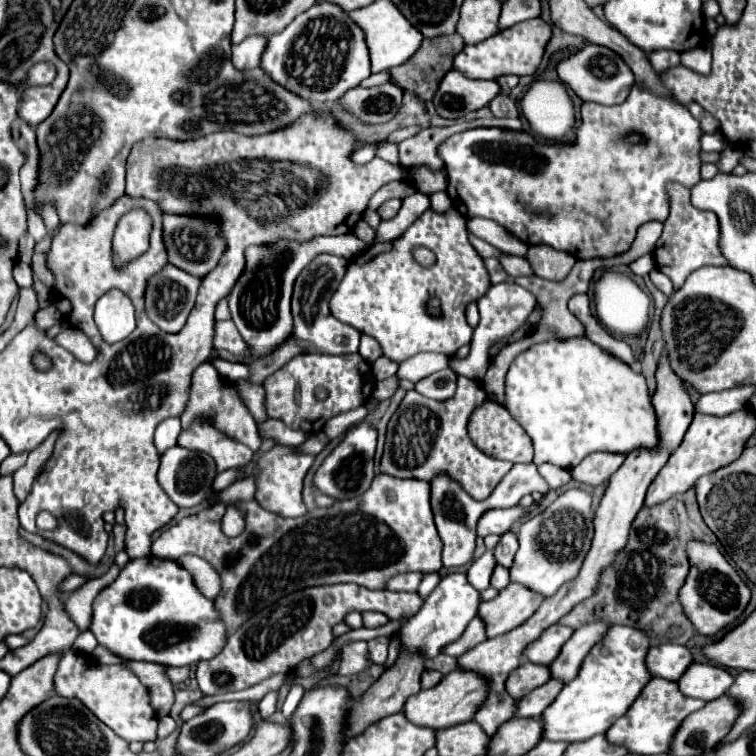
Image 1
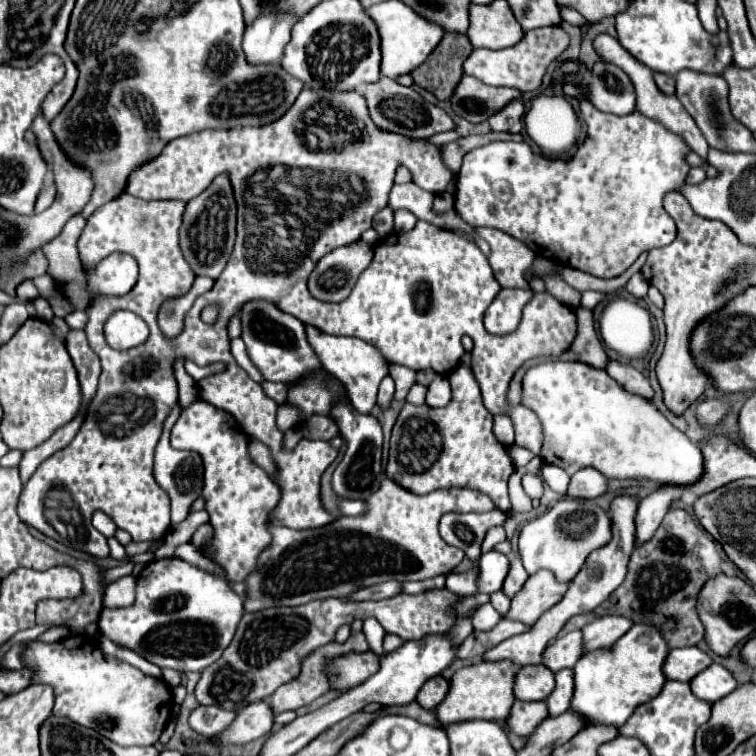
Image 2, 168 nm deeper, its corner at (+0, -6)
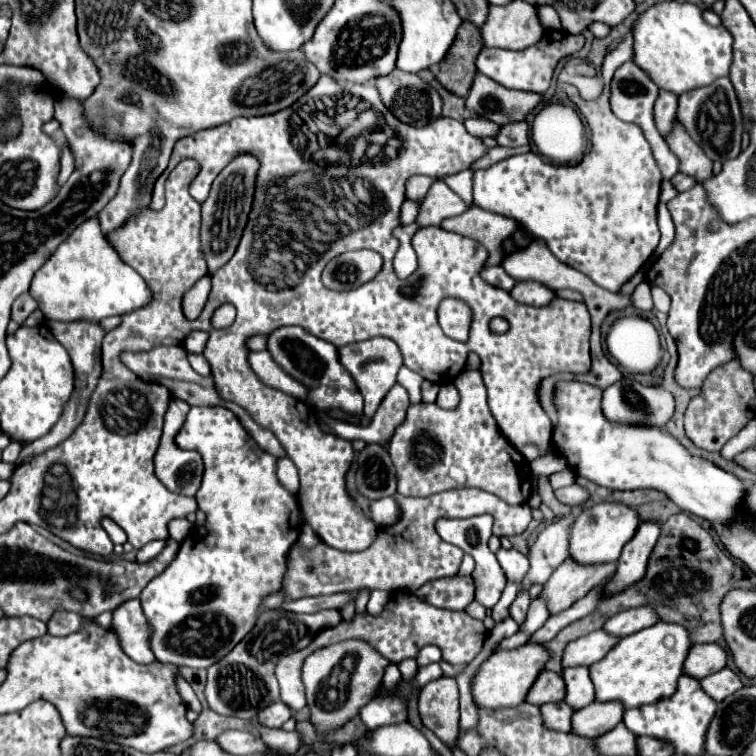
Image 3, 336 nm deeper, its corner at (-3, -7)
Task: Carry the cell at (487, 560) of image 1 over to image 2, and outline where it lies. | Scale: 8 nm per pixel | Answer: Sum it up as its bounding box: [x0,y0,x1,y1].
[479,550,509,594]

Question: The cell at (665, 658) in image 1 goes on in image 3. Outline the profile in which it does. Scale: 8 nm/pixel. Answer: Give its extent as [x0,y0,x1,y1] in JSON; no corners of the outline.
[684,643,726,679]

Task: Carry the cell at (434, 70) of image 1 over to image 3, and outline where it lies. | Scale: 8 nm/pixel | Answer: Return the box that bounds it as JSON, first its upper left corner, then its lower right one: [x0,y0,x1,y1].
[430,23,484,97]

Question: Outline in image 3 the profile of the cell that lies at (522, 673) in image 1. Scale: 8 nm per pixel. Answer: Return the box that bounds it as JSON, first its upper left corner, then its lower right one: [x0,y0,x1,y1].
[526,669,566,705]

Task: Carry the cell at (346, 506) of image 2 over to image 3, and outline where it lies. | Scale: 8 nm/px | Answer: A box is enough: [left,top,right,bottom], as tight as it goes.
[370,497,400,527]

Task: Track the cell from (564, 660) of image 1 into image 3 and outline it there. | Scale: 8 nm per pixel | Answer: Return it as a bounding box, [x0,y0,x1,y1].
[604,607,658,637]

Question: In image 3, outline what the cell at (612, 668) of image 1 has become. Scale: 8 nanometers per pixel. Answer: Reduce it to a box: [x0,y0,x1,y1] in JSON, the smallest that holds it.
[588,621,688,709]

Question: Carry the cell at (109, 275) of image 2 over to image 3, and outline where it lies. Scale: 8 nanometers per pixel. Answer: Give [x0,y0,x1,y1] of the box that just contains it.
[30,219,150,321]

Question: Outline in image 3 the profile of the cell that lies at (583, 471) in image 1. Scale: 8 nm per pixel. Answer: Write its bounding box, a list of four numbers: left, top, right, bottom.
[554,483,590,505]

